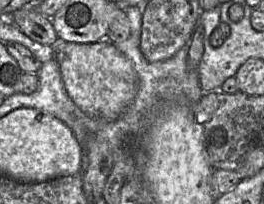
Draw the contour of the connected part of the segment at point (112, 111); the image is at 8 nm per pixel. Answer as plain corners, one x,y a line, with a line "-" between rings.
57,38
52,45
66,92
85,114
113,121
132,103
139,89
138,75
132,62
111,41
80,44

